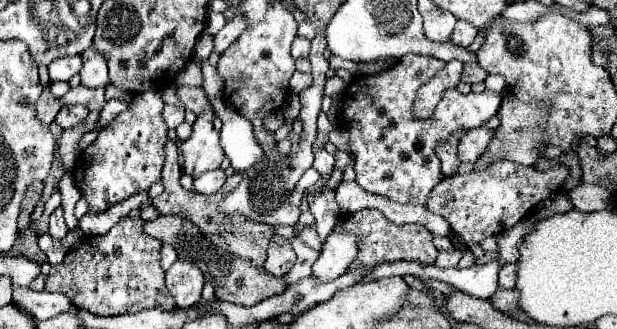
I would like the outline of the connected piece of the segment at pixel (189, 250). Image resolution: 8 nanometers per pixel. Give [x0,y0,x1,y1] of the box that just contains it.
[143,215,285,305]

